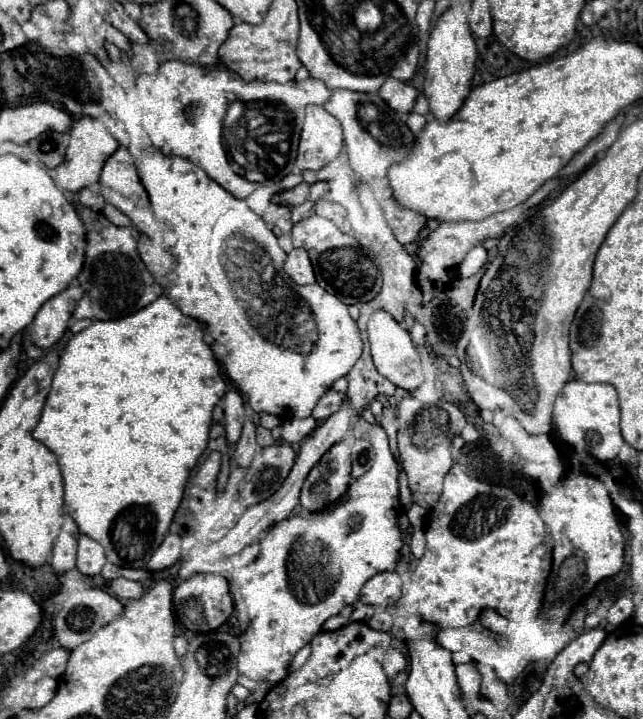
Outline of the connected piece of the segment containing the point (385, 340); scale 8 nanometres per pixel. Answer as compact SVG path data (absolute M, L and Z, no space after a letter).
M377 311L369 323L367 323L367 335L369 335L369 343L371 343L371 355L373 355L373 363L377 367L377 371L389 379L395 387L401 387L405 391L415 391L425 379L423 379L423 369L421 369L421 359L419 359L419 351L415 347L415 343L411 341L411 335L401 329L391 315L387 315L385 311Z

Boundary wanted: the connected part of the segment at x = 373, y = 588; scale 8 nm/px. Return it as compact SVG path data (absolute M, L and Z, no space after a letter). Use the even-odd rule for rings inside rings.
M381 571L373 575L361 589L359 601L371 605L391 605L401 597L401 577L397 571Z

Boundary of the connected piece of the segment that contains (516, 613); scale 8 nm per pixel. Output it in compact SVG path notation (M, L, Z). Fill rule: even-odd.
M457 461L445 475L443 493L437 505L429 511L431 519L425 527L427 551L417 561L407 587L407 605L417 611L423 621L435 623L441 629L465 627L479 619L483 609L493 609L508 621L517 621L531 611L541 610L545 588L552 567L553 538L537 509L521 499L513 489L489 485L469 477Z

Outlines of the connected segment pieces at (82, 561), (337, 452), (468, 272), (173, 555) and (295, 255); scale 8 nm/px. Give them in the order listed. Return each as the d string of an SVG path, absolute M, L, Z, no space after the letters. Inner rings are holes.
M83 535L79 539L79 551L77 551L77 571L87 575L87 577L93 577L93 575L99 575L103 565L105 565L105 549L101 543L89 539L87 535Z
M337 441L309 471L303 491L301 505L311 511L319 511L339 499L351 479L351 445Z
M475 245L475 247L467 253L465 261L457 267L457 273L459 273L459 277L471 277L471 275L477 273L485 263L487 263L487 251L483 249L483 245Z
M167 533L163 543L155 549L151 559L147 561L145 569L147 571L159 571L175 565L181 559L181 535L177 533Z
M293 249L291 253L287 253L287 259L283 263L283 271L299 285L315 283L313 267L311 267L311 261L309 261L309 255L305 249Z

